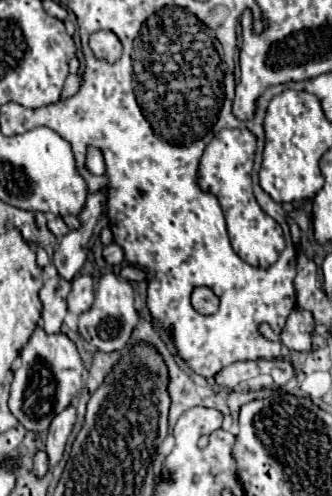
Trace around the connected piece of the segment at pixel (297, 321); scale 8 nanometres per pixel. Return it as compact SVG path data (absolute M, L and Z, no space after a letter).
M294 309L286 321L286 329L278 335L278 339L294 351L308 351L312 347L312 327L314 319L304 309Z

